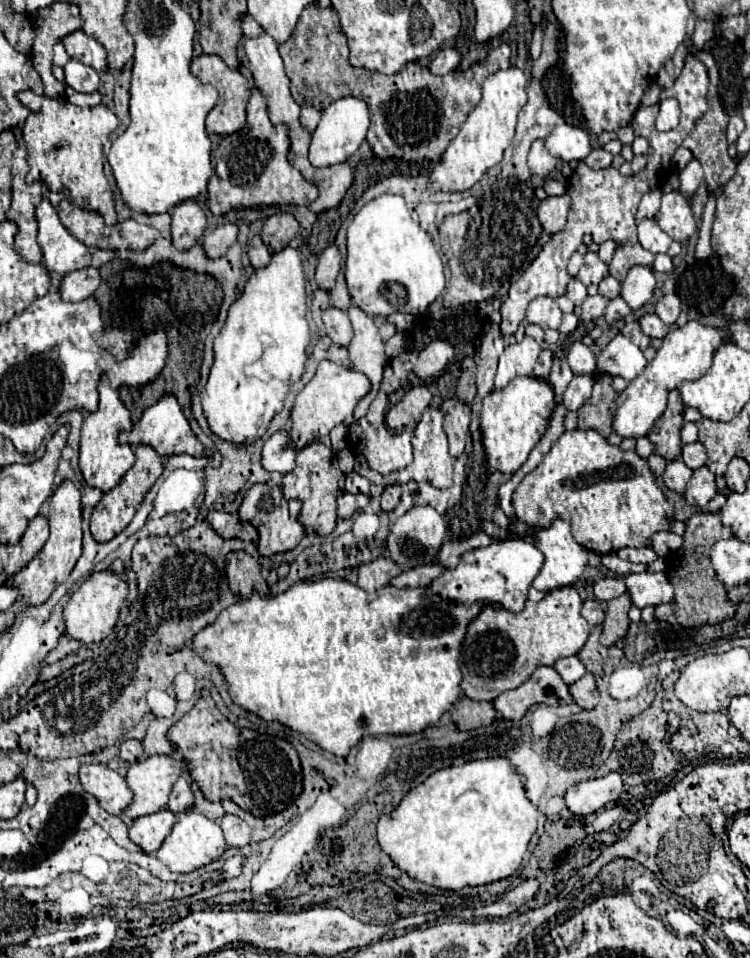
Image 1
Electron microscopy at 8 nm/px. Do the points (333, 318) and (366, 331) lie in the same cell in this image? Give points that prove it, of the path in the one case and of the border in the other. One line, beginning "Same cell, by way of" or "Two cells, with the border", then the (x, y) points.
Two cells, with the border (346, 310), (350, 322), (352, 323), (352, 328), (354, 329), (354, 337), (351, 339), (351, 342), (349, 343), (349, 346), (347, 348)

